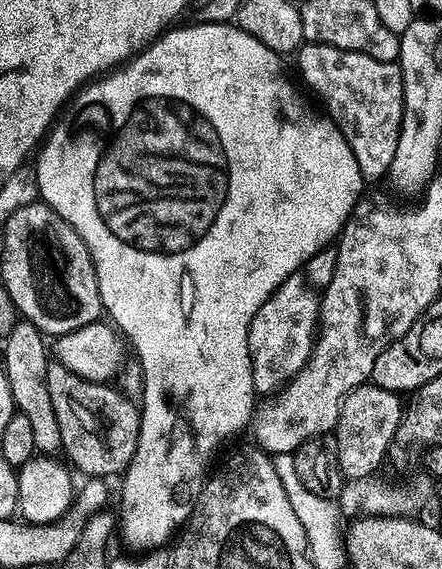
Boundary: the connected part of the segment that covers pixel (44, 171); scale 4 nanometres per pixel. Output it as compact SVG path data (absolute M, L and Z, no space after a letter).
M192 22L183 28L178 27L163 32L150 47L143 48L125 66L87 83L73 97L65 115L51 127L37 153L39 156L38 164L36 163L41 203L67 220L88 246L98 275L105 315L111 316L109 319L113 327L125 337L128 344L130 339L130 344L142 363L138 445L132 462L121 477L122 516L120 512L120 536L122 532L123 542L130 548L142 548L140 550L158 550L175 539L176 533L195 510L208 476L206 467L209 466L214 451L229 436L236 435L245 424L247 427L251 423L256 411L254 371L248 350L248 330L252 326L252 318L256 318L256 310L268 302L270 295L289 276L305 269L308 258L337 241L342 234L342 227L346 225L346 219L363 199L364 187L360 166L356 166L356 154L352 154L352 146L348 146L346 135L329 115L323 114L317 107L314 109L298 93L299 85L290 81L290 76L282 65L283 57L279 53L268 50L264 42L256 42L252 34L230 22Z

